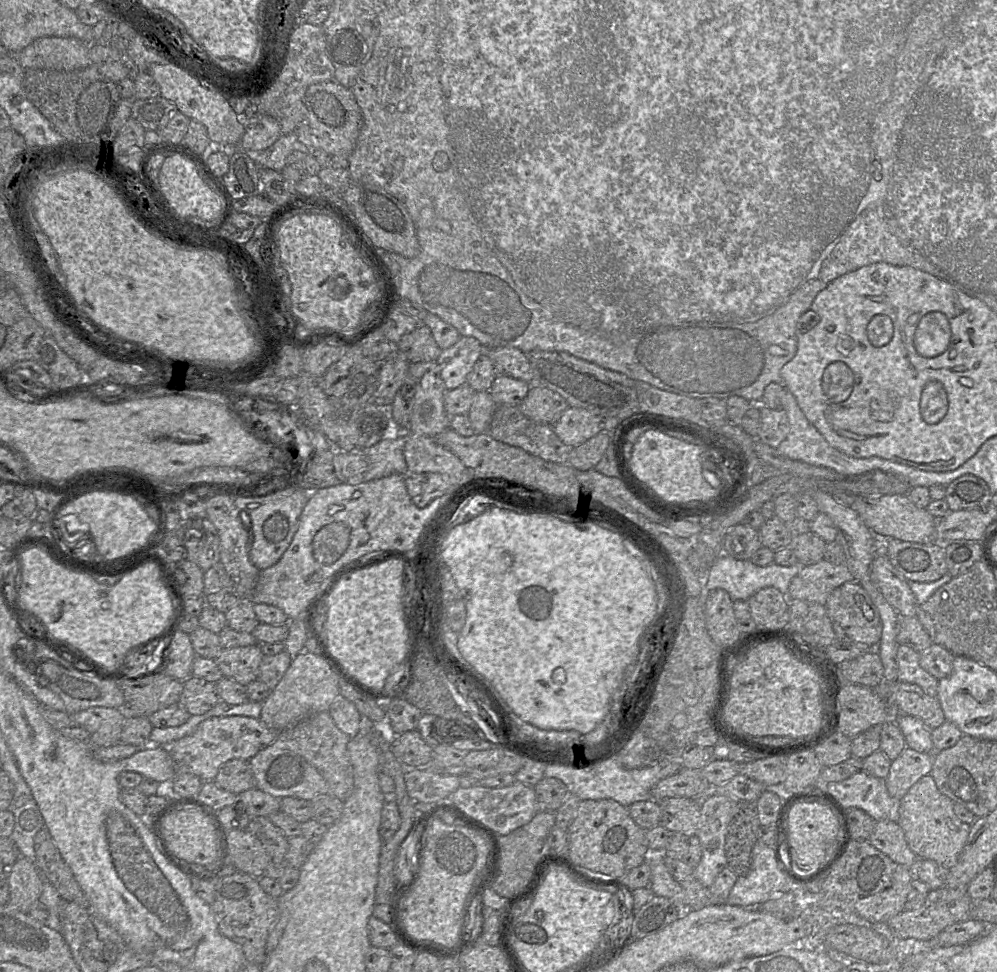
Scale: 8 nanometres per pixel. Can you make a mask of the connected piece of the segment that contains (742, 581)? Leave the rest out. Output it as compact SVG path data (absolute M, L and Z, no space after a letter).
M725 553L720 554L708 567L704 575L704 588L710 591L716 588L722 588L729 594L733 601L748 600L754 593L764 587L775 587L783 594L788 593L788 588L792 578L804 567L802 563L790 566L783 566L772 562L766 566L759 566L751 560L736 559Z

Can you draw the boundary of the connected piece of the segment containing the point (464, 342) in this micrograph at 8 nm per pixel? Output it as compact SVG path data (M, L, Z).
M460 336L451 347L442 350L436 360L446 390L455 389L466 382L475 362L484 354L484 347L472 337Z

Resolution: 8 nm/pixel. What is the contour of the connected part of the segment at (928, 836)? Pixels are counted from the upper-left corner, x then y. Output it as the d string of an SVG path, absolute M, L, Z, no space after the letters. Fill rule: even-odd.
M931 775L921 777L899 803L898 824L910 849L918 858L933 860L948 869L956 864L970 833L970 824L960 821L953 808L954 802L939 791Z

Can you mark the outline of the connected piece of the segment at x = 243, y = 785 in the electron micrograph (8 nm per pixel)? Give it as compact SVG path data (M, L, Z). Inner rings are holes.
M232 759L224 763L214 781L222 789L236 795L256 787L249 760L244 759Z

